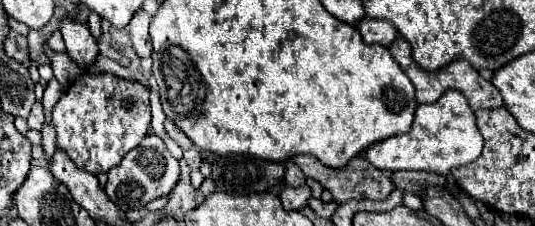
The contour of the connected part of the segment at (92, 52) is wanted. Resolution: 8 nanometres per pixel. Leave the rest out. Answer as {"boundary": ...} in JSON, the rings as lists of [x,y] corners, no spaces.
{"boundary":[[[65,16],[61,20],[61,34],[67,46],[67,54],[79,64],[79,66],[89,66],[95,62],[99,50],[97,50],[97,40],[91,36],[89,28],[71,16]]]}

